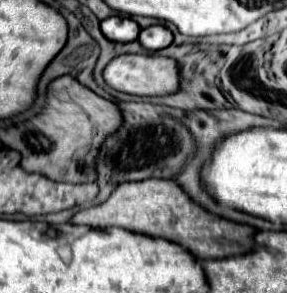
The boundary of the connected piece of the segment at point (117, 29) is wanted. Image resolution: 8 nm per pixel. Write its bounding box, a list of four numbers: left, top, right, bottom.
[101,17,141,43]

